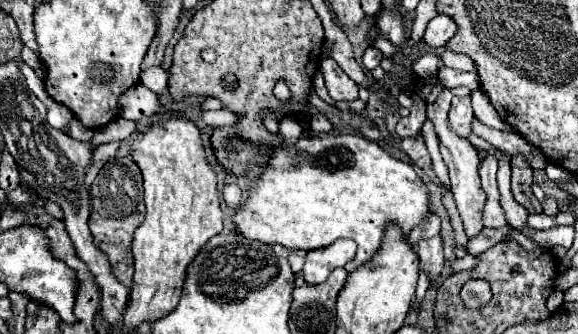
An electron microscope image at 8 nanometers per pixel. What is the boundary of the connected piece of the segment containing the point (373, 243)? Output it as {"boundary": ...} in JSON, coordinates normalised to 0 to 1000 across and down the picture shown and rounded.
{"boundary":[[[547,401],[519,407],[509,437],[491,437],[484,419],[464,449],[457,509],[450,509],[429,569],[429,599],[405,641],[408,689],[433,719],[457,731],[484,731],[502,749],[547,749],[574,731],[581,713],[609,713],[619,731],[612,790],[630,790],[657,743],[657,713],[671,665],[692,671],[699,701],[727,671],[744,629],[737,551],[723,533],[706,485],[696,485],[664,455],[651,425],[623,401]]]}

